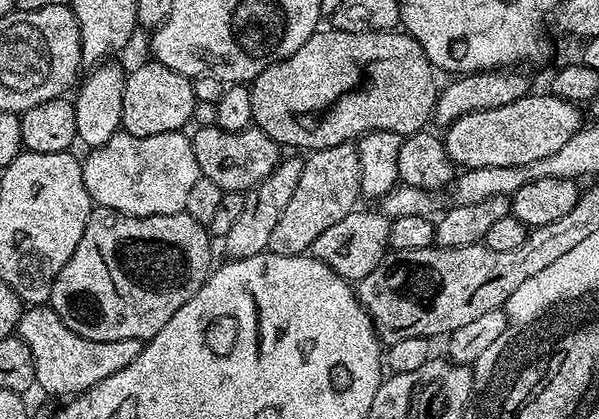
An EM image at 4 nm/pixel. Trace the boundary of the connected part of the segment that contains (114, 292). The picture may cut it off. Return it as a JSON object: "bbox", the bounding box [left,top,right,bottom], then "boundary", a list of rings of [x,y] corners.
{"bbox":[50,207,214,342],"boundary":[[[93,207],[90,218],[86,222],[86,230],[82,230],[82,238],[74,254],[70,254],[70,262],[62,266],[54,282],[50,307],[56,311],[58,318],[62,318],[62,322],[66,322],[66,326],[70,326],[70,330],[74,330],[74,334],[82,334],[82,338],[90,338],[94,342],[119,342],[122,338],[147,342],[150,338],[154,338],[154,334],[158,334],[158,330],[162,330],[162,326],[166,326],[166,322],[170,322],[170,318],[174,318],[174,314],[178,314],[178,310],[182,310],[182,306],[186,306],[186,302],[190,302],[190,298],[194,298],[194,294],[198,294],[198,290],[208,280],[214,268],[212,243],[214,240],[207,227],[194,222],[194,218],[190,218],[190,214],[184,211],[157,216],[127,216],[109,208]]]}

